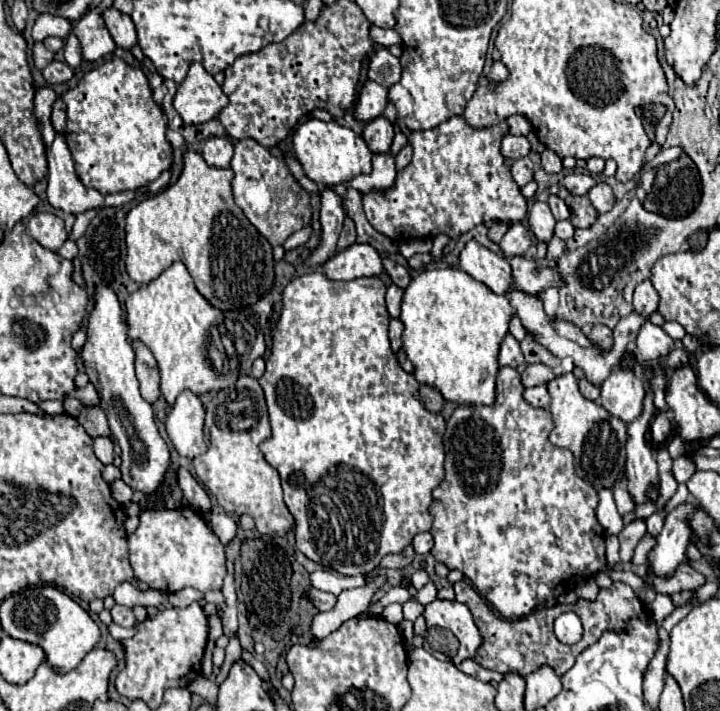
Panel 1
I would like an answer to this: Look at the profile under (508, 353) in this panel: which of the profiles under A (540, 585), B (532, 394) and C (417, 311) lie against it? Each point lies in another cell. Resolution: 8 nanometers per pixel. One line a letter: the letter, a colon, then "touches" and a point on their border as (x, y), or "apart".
A: touches (511, 366)
B: apart
C: touches (499, 350)

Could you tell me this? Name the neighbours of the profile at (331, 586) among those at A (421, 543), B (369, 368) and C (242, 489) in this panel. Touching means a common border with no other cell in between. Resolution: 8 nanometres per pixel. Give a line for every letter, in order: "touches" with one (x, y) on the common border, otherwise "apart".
A: apart
B: touches (343, 574)
C: apart

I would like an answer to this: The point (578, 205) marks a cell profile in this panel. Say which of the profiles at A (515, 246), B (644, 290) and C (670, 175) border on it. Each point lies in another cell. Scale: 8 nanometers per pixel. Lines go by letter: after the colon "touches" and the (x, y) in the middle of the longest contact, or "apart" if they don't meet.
A: apart
B: apart
C: apart

